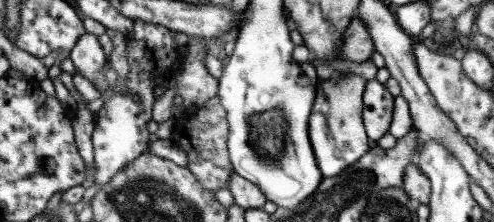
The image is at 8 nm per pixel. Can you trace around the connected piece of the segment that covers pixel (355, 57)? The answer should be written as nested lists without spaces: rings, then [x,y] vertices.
[[[354,18],[345,30],[337,59],[361,63],[371,60],[374,55],[374,41],[367,24],[361,18]]]

